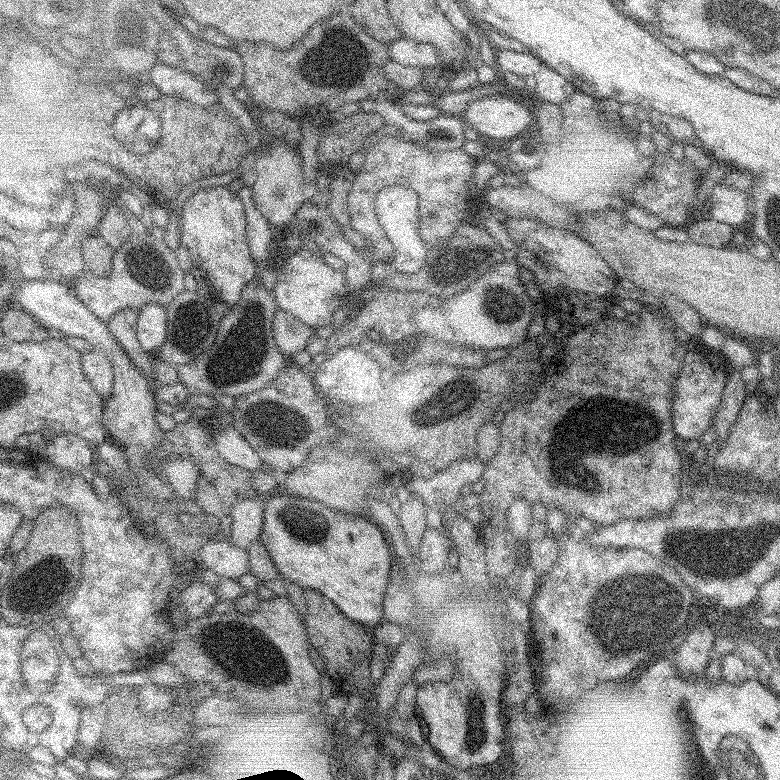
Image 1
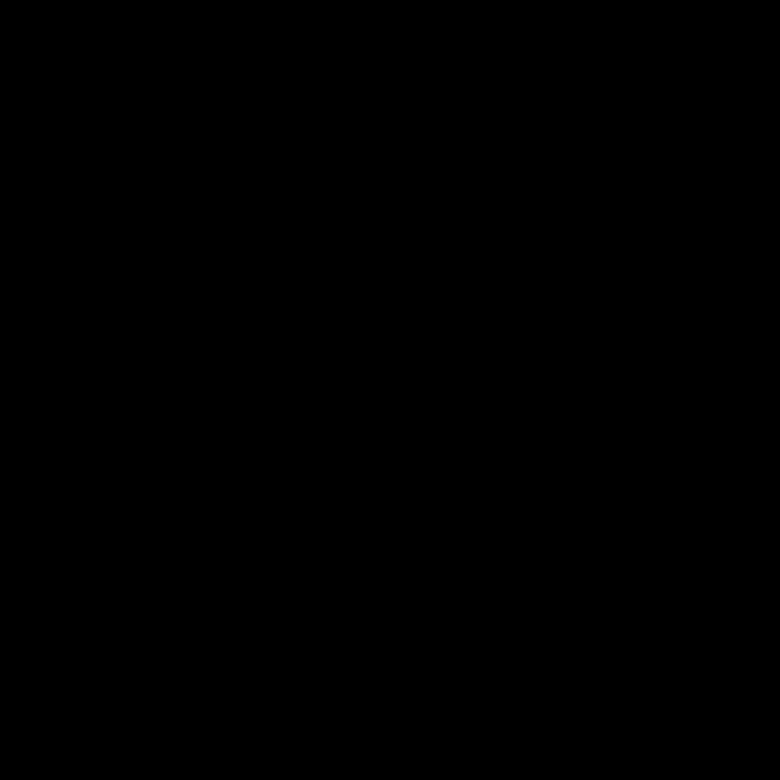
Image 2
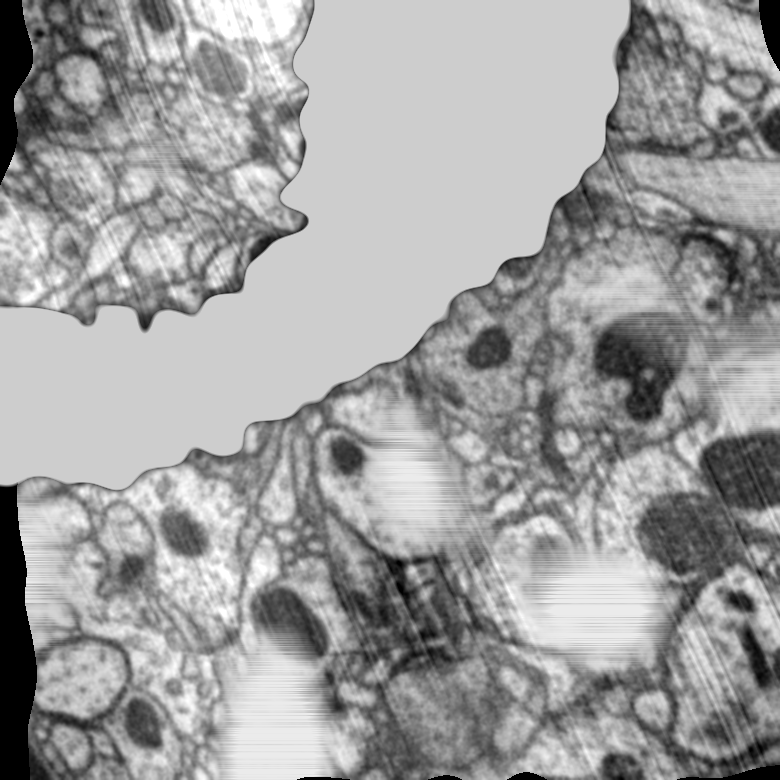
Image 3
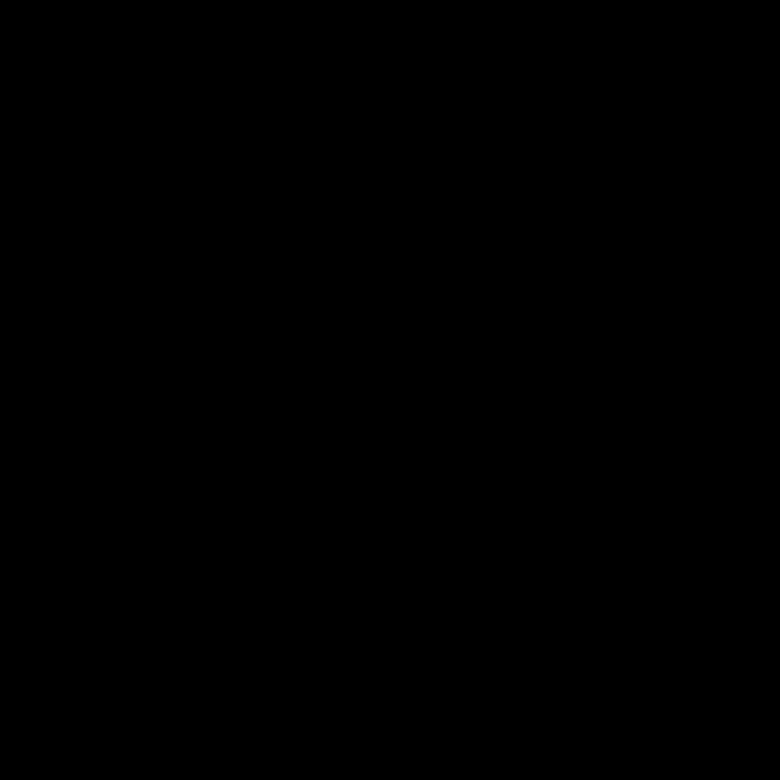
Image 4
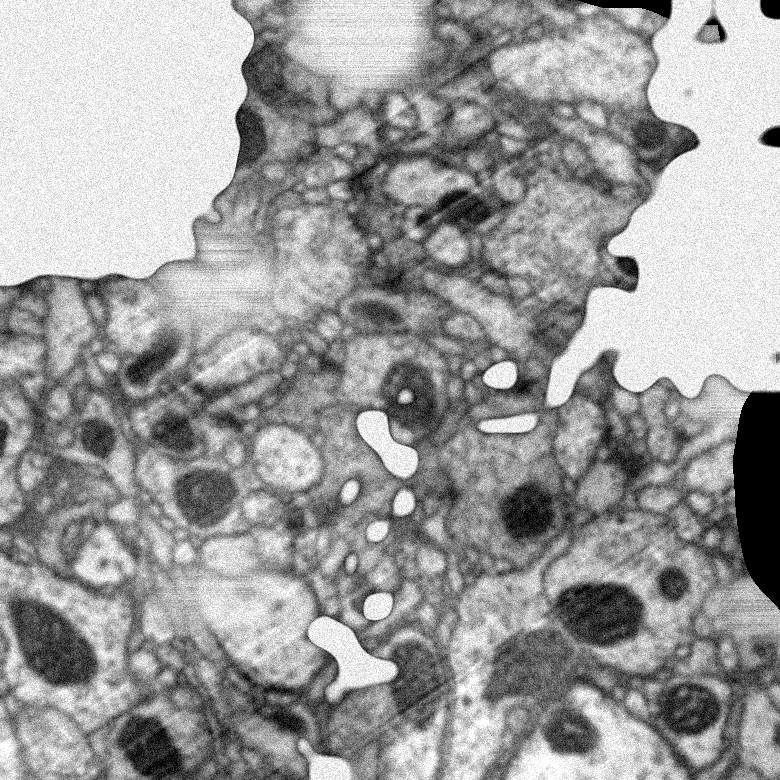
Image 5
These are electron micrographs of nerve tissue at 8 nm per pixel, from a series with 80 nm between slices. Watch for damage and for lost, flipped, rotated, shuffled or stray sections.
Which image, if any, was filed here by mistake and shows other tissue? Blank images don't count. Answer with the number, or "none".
none

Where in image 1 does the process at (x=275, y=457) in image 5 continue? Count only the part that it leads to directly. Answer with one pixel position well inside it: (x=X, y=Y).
(x=350, y=376)

